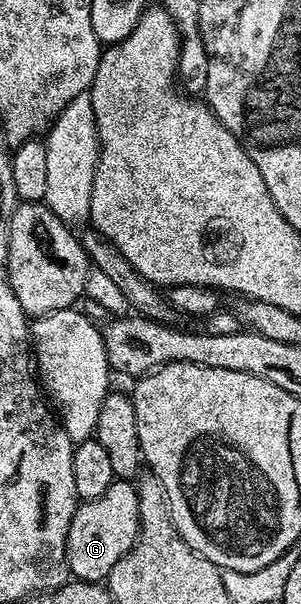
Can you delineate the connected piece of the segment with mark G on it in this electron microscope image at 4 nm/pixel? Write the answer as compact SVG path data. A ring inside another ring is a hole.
M117 478L106 494L77 503L64 551L69 573L78 580L107 581L110 570L114 570L115 564L136 545L139 533L136 485L132 480Z

